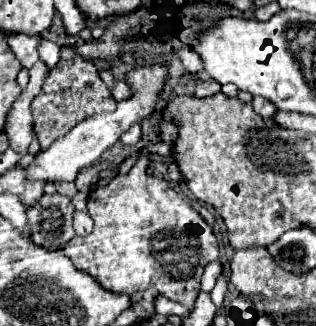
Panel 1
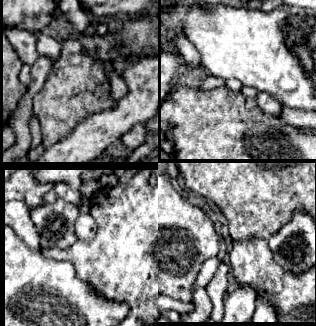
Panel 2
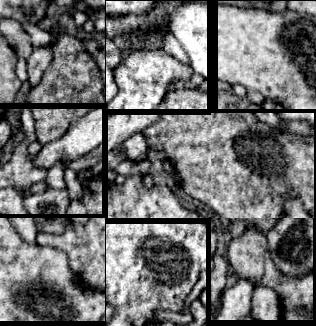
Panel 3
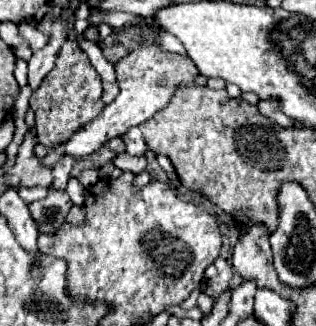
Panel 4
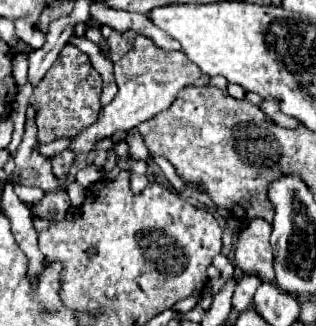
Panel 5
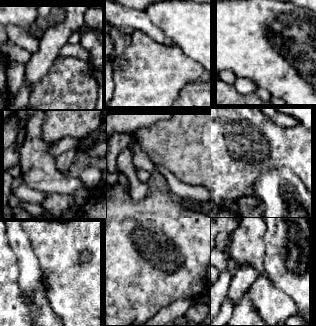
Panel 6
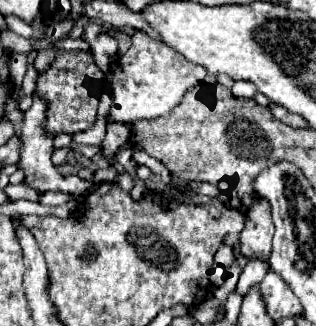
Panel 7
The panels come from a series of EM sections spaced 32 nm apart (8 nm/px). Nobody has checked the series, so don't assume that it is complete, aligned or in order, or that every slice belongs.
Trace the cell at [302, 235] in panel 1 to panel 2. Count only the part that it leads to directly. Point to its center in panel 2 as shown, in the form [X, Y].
[300, 245]

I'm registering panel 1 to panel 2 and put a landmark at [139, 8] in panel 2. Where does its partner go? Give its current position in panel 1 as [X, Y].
[137, 10]

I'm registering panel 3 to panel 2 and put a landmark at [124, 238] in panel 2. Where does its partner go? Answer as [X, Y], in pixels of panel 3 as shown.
[115, 239]

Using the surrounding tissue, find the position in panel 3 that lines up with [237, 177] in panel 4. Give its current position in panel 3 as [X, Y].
[234, 181]

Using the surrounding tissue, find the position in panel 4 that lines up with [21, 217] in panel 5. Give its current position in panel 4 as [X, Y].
[21, 217]

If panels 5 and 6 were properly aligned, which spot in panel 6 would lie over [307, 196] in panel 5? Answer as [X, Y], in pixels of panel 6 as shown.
[302, 195]

